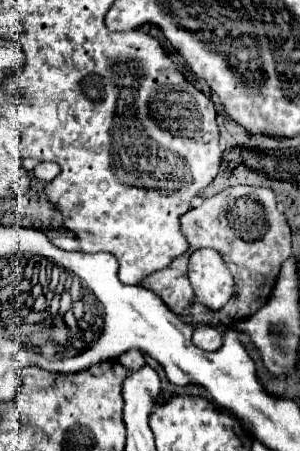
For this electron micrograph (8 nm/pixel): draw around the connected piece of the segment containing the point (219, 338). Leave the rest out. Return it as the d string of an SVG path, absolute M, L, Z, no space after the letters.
M199 326L193 332L193 344L207 350L207 352L215 352L223 344L223 334L213 330L211 326Z

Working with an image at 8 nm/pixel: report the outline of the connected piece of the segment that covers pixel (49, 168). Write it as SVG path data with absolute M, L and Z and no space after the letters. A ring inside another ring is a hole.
M41 162L33 170L33 176L37 180L43 180L43 182L51 182L57 174L59 174L59 166L55 166L55 162Z

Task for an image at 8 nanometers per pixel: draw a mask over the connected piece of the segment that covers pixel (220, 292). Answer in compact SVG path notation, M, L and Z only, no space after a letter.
M211 248L191 254L189 280L195 296L209 310L223 308L235 292L235 280L227 270L227 264Z

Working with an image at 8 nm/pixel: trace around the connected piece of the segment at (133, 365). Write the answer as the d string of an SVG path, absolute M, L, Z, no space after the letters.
M129 350L129 352L121 354L121 356L117 358L117 362L119 362L119 364L123 364L123 366L127 366L129 370L139 370L141 366L145 366L143 354L141 354L139 350Z

